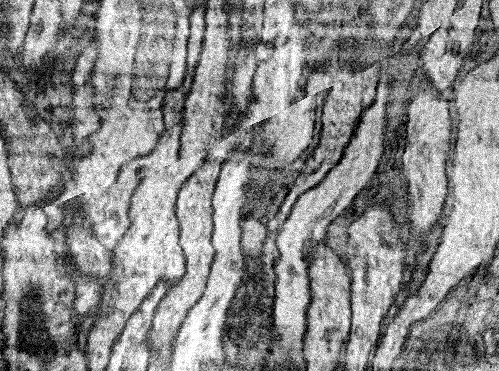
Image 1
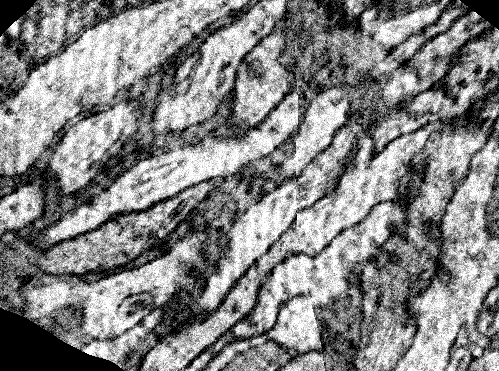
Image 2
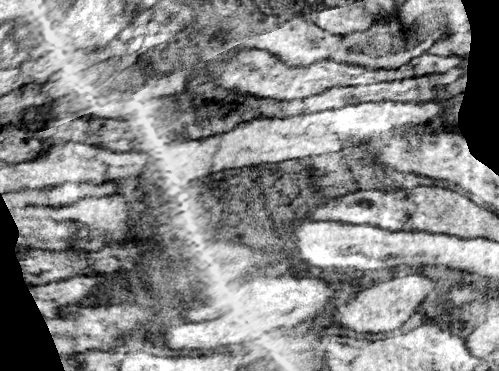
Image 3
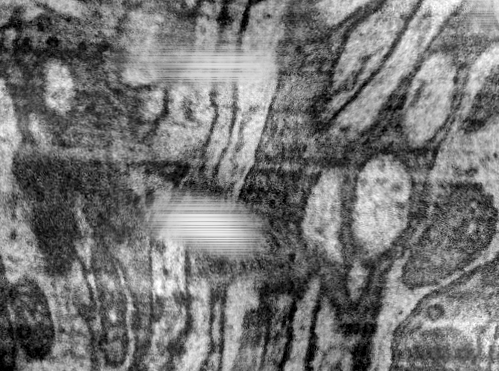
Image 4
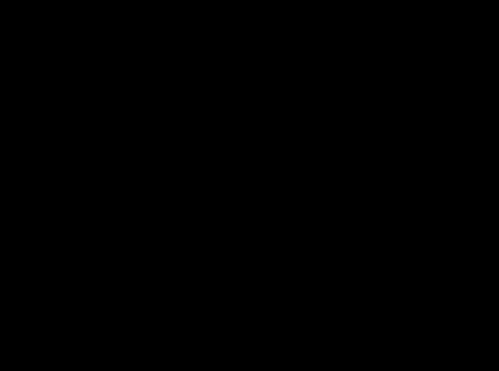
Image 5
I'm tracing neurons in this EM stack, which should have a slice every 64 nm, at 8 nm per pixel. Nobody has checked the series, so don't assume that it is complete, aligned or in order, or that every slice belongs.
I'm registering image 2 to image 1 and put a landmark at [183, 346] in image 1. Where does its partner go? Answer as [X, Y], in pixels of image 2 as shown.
[403, 69]

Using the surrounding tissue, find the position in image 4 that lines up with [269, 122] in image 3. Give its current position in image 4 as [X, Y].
[222, 158]

